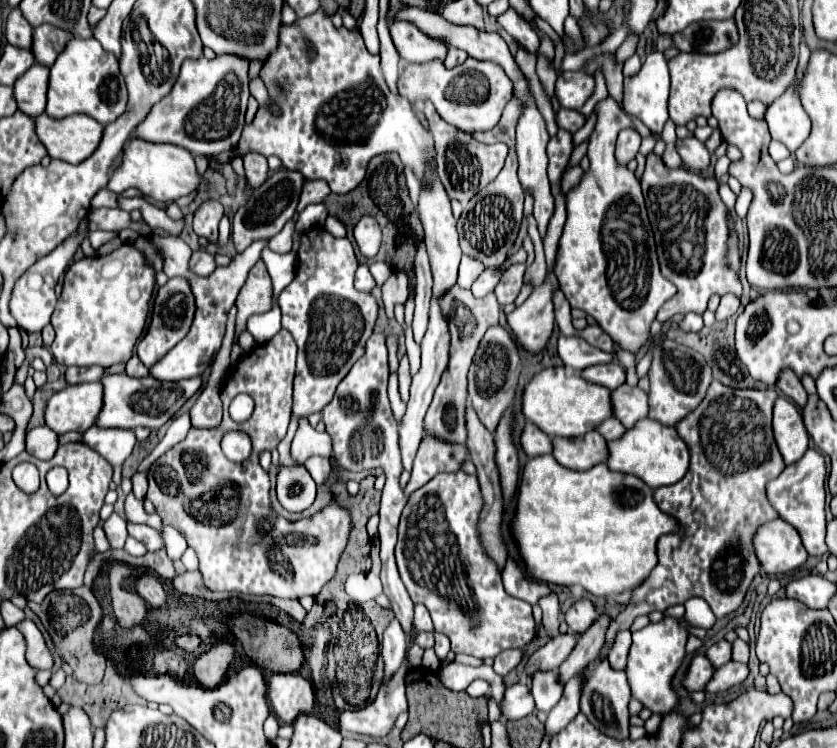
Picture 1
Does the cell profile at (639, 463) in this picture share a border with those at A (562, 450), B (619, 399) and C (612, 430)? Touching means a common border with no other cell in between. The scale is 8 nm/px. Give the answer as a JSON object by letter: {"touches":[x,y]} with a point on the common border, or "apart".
{"A":{"touches":[608,452]},"B":{"touches":[637,422]},"C":{"touches":[620,437]}}

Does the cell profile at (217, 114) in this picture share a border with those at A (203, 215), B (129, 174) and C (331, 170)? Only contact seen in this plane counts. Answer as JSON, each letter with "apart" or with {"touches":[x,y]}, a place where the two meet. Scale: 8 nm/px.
{"A":"apart","B":{"touches":[164,142]},"C":{"touches":[239,139]}}

